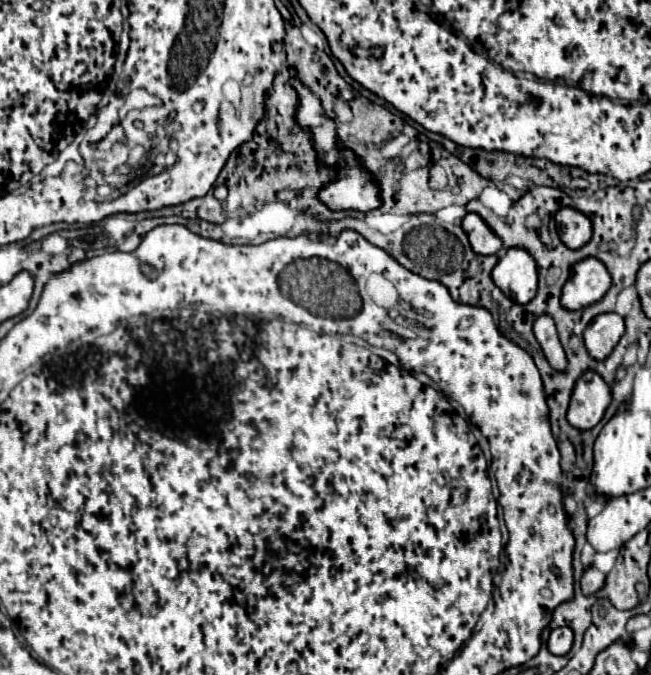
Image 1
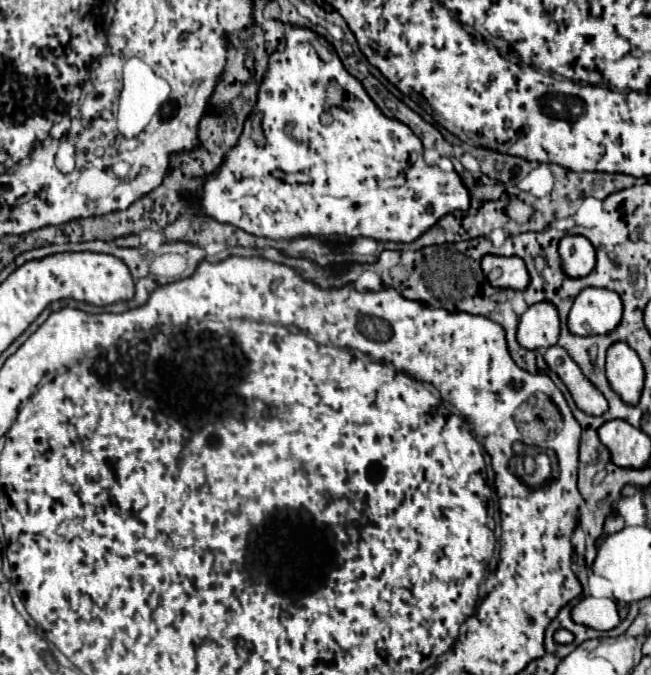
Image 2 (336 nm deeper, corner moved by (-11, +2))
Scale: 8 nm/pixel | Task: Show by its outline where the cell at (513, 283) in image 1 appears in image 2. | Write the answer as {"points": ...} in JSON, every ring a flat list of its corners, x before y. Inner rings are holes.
{"points":[[536,303,526,309,518,323,518,341,524,349,548,349,556,345,560,319,552,303]]}

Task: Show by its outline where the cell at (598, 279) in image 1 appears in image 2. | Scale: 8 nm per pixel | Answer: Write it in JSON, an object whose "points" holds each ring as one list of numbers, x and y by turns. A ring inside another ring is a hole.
{"points":[[588,287,580,291,568,315,568,329,574,335,606,335,622,321,622,299,610,289]]}

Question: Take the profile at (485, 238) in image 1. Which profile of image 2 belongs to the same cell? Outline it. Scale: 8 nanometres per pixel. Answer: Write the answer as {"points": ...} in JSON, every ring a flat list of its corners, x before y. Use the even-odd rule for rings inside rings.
{"points":[[486,255,482,259,482,271,492,287,524,291,528,287,528,271,520,257,494,257]]}

